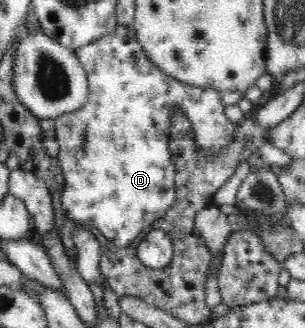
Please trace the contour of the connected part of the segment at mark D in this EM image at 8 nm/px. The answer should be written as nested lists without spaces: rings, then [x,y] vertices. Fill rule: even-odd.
[[[116,24],[116,30],[106,37],[102,38],[96,43],[88,44],[86,47],[82,47],[76,50],[77,60],[79,60],[80,65],[83,66],[85,70],[86,77],[88,79],[88,100],[87,104],[83,109],[76,110],[74,113],[65,115],[64,117],[59,117],[55,121],[55,140],[60,145],[57,159],[59,160],[59,165],[63,168],[64,173],[64,189],[61,192],[61,210],[65,214],[65,218],[74,222],[74,225],[92,226],[92,228],[98,228],[100,232],[113,244],[123,248],[130,245],[130,242],[150,224],[160,221],[160,218],[164,217],[164,214],[168,213],[168,210],[175,204],[176,200],[176,187],[175,187],[175,168],[172,162],[172,157],[169,149],[169,132],[171,129],[170,115],[172,109],[182,109],[184,115],[188,117],[190,123],[193,126],[193,136],[194,143],[199,145],[202,149],[208,149],[208,153],[217,154],[220,150],[223,150],[230,144],[235,138],[235,124],[229,119],[226,119],[224,115],[224,105],[220,99],[220,94],[217,90],[211,89],[200,89],[197,86],[187,86],[187,84],[181,84],[175,80],[175,78],[169,78],[167,74],[161,72],[159,68],[149,58],[147,54],[144,53],[144,49],[138,39],[136,39],[136,31],[134,31],[133,26],[120,26]]]

